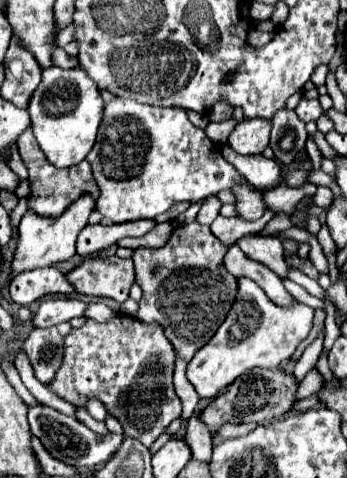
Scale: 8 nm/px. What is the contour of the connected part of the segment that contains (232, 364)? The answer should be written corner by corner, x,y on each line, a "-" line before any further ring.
237,278
237,298
219,326
215,336
193,356
187,366
187,378
201,398
215,398
237,376
255,366
279,368
293,356
297,346
313,328
313,308
293,300
289,306
279,306
251,278

